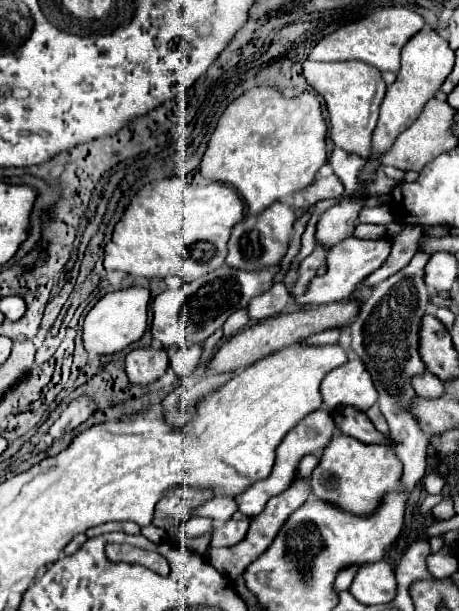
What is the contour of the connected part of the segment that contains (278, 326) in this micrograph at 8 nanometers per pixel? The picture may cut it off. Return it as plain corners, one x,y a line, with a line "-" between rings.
344,299
338,303
328,303
316,309
306,309
306,311
296,311
296,313
280,313
276,317
270,317
260,323
246,325
240,333
230,337
210,359
208,363
208,373
224,373
224,371
236,371
252,365
258,359
268,357
270,353
276,353
292,343
298,343
314,333
326,331
326,329
340,329
344,325
350,325
350,321
356,317
360,311
360,301
358,299

